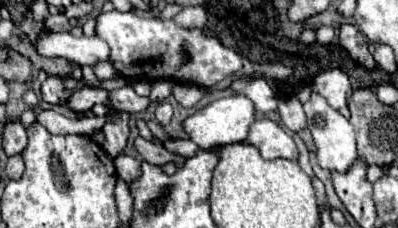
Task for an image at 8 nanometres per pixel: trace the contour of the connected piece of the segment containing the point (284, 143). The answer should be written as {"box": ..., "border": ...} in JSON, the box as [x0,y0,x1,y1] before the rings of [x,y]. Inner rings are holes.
{"box":[244,118,298,160],"border":[[[260,118],[250,126],[250,136],[244,140],[244,144],[256,146],[264,160],[274,160],[274,158],[296,160],[298,158],[298,148],[294,138],[280,124],[268,118]]]}

